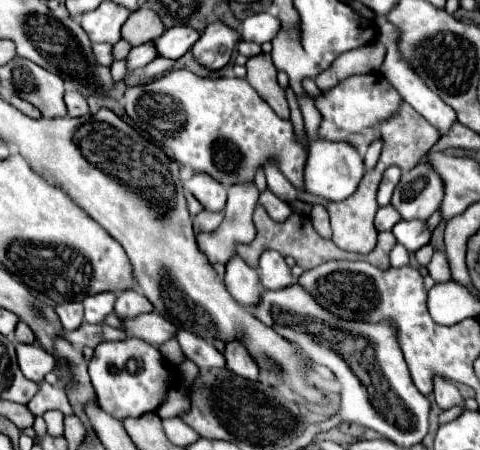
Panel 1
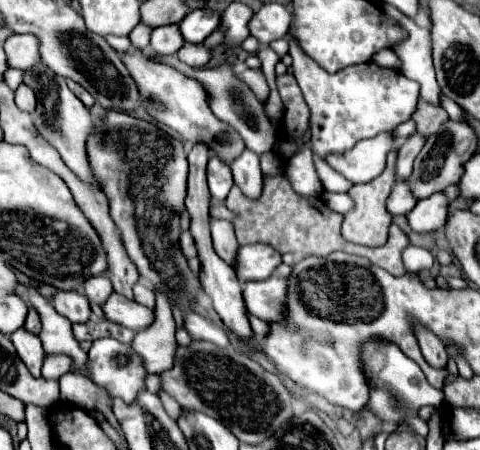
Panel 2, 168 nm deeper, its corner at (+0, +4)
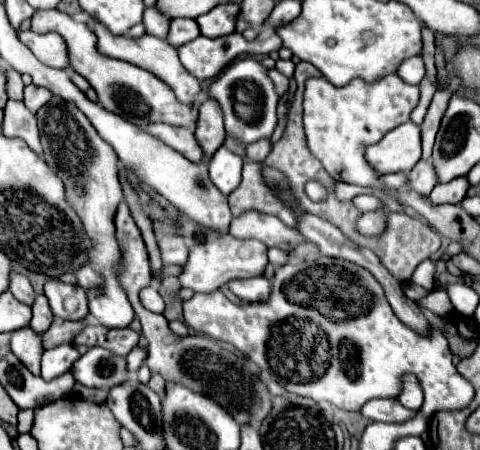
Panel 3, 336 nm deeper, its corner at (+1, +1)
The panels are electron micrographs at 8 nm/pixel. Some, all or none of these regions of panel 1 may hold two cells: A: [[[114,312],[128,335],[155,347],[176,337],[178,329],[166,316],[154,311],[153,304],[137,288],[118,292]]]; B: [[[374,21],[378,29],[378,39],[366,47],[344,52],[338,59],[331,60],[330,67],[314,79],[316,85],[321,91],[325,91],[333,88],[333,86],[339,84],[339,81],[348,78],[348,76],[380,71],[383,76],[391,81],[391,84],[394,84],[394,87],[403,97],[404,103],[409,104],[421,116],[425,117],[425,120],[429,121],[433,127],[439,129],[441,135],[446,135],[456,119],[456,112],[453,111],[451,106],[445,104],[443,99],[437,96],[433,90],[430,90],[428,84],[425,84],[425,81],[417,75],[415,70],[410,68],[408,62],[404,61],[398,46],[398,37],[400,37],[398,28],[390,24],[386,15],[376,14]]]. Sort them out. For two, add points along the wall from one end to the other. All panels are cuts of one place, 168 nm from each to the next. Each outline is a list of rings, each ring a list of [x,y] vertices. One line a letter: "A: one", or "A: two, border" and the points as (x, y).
A: two, border (154, 311), (145, 312), (134, 317), (120, 317)
B: two, border (376, 40), (385, 49), (385, 55), (379, 66), (380, 70)

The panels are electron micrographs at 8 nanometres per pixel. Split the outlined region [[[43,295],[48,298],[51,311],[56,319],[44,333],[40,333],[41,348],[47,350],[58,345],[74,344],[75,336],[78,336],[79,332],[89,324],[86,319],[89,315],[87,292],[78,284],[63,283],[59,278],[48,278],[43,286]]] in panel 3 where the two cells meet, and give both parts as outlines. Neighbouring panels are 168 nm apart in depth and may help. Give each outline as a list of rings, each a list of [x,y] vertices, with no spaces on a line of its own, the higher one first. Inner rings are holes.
[[[48,278],[43,286],[51,311],[58,320],[79,321],[89,315],[87,292],[78,284],[63,283],[59,278]]]
[[[79,319],[79,321],[72,320],[53,320],[50,327],[40,333],[42,339],[42,349],[47,350],[58,345],[74,344],[75,336],[79,335],[79,332],[83,331],[83,328],[87,327],[88,319]]]

